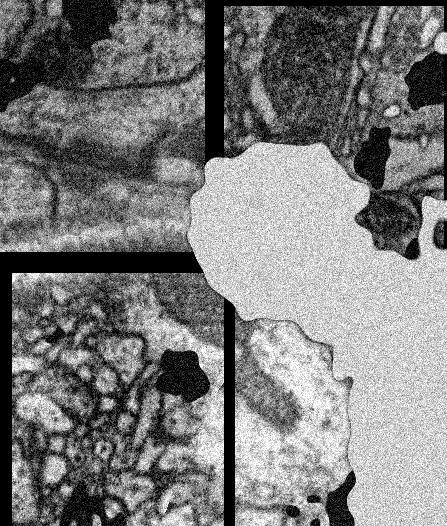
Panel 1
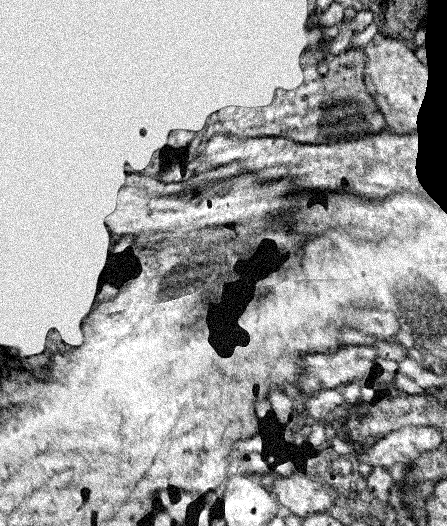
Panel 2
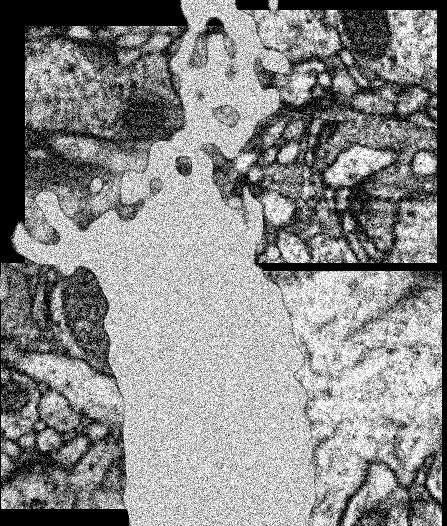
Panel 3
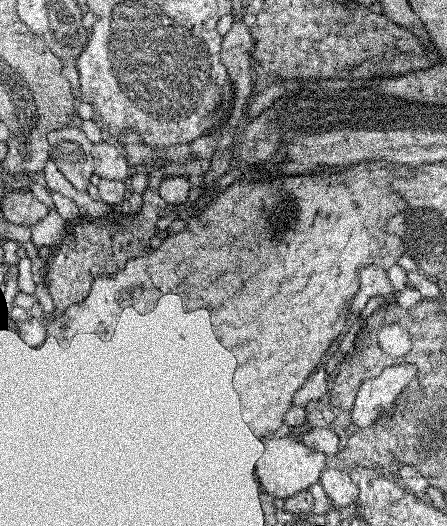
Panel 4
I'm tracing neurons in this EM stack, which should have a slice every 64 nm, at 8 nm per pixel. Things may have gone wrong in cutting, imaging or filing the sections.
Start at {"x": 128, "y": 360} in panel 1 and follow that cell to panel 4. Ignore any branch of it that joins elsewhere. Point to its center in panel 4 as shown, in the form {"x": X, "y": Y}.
{"x": 373, "y": 282}

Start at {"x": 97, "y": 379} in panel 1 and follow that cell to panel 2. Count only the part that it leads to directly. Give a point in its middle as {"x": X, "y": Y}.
{"x": 322, "y": 404}

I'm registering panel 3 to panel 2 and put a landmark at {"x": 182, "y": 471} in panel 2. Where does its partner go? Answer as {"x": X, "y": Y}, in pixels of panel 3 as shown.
{"x": 385, "y": 441}

